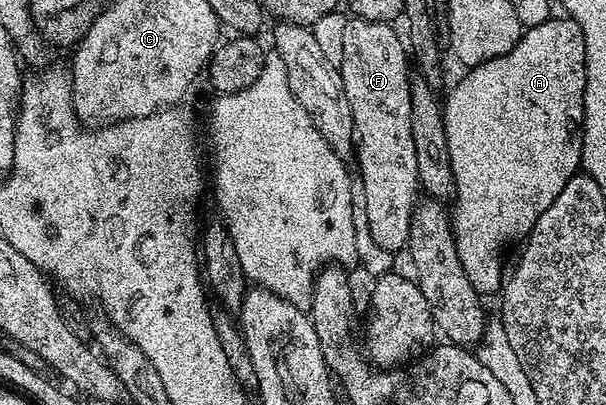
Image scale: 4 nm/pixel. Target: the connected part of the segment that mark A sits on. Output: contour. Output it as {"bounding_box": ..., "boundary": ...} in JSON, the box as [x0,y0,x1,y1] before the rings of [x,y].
{"bounding_box":[443,18,585,294],"boundary":[[[552,18],[541,22],[537,26],[526,29],[523,37],[509,50],[509,54],[501,54],[484,64],[477,64],[466,69],[467,72],[459,81],[450,85],[443,105],[443,121],[445,122],[445,142],[449,144],[449,166],[451,167],[451,183],[453,185],[453,203],[449,208],[451,232],[455,236],[457,258],[461,258],[461,266],[465,266],[465,274],[469,274],[469,282],[473,282],[475,291],[480,294],[486,292],[498,293],[505,283],[503,272],[503,251],[507,244],[514,240],[526,241],[527,235],[537,226],[537,218],[553,206],[557,194],[565,190],[565,182],[573,178],[580,171],[583,162],[583,95],[585,94],[585,38],[582,27],[570,18]]]}

